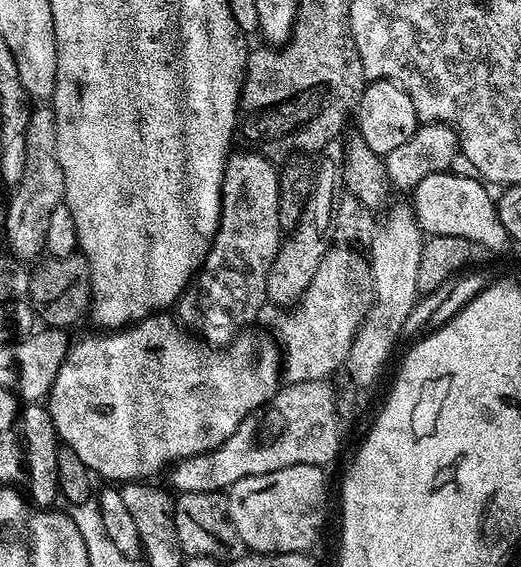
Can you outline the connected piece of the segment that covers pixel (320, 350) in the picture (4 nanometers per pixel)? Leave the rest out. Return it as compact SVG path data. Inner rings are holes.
M331 246L328 247L326 254L321 258L321 262L317 266L317 272L313 274L313 278L309 282L309 286L303 289L301 295L297 300L297 307L294 310L287 310L284 316L279 316L275 320L275 332L279 335L277 339L278 347L281 349L281 372L290 383L296 384L297 382L313 382L314 380L327 380L335 371L342 369L347 363L347 354L351 349L353 338L357 334L357 330L361 326L361 322L367 317L367 306L371 302L371 269L369 267L369 260L366 255L358 256L354 252L356 250L351 246Z

